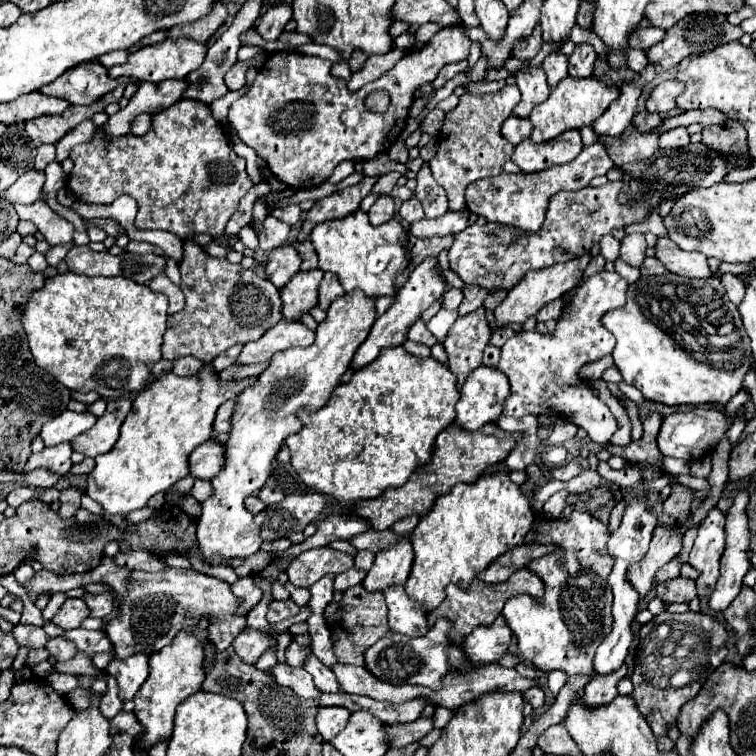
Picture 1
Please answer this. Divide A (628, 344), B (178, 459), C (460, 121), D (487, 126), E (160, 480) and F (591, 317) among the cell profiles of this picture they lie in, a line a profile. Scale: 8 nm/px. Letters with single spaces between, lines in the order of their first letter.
A
B E
C D
F

